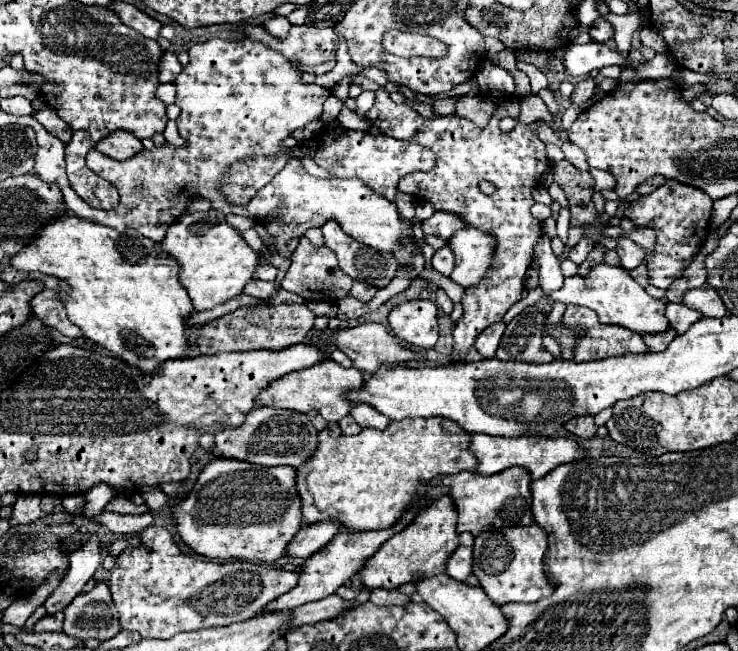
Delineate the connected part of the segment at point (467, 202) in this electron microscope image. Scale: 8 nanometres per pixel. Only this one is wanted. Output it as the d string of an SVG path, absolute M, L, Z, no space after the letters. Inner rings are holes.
M384 88L376 92L376 104L370 108L370 120L380 128L382 134L398 140L418 142L436 152L436 168L430 172L414 172L404 176L398 182L398 190L414 196L416 200L430 202L434 210L452 212L460 216L468 228L478 228L496 238L492 264L484 280L472 288L464 288L464 296L460 300L464 314L452 332L456 356L466 356L476 336L490 324L500 322L508 308L520 300L524 276L532 264L534 244L542 236L542 224L532 216L530 208L534 204L532 190L540 186L540 176L550 168L550 160L546 156L546 144L536 136L536 124L518 124L510 132L500 130L498 122L502 118L518 118L518 114L520 98L506 98L496 106L490 126L482 130L474 122L454 114L422 118L408 104L394 104ZM480 180L492 182L496 188L494 194L484 194L478 188Z

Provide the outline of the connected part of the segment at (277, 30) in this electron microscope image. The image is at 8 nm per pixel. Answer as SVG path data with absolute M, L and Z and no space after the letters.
M284 16L268 18L262 26L264 26L264 30L266 30L270 36L274 36L274 38L278 38L278 40L284 40L284 38L288 36L288 30L290 30L290 22L288 22L288 18L284 18Z

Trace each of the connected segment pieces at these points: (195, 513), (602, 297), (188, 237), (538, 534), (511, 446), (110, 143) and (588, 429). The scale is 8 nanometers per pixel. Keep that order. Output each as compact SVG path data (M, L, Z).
M212 460L200 472L194 488L172 508L172 522L178 526L180 540L196 554L210 560L260 560L276 562L284 556L286 544L300 530L302 512L300 498L296 492L296 470L288 466L260 468L256 464L246 464L240 460Z
M598 264L590 270L590 274L586 278L586 288L582 288L580 276L572 276L572 278L566 278L564 286L560 290L552 292L550 298L560 300L564 304L586 306L598 314L602 324L624 326L636 334L660 334L660 332L666 332L670 328L670 324L664 316L666 306L660 300L646 294L646 290L624 268Z
M188 212L180 216L162 242L162 250L180 264L180 284L188 290L196 312L216 308L230 298L236 298L258 264L258 254L242 240L236 228L232 228L222 212Z
M514 526L502 530L490 530L476 536L472 552L472 574L480 580L488 598L504 606L508 602L538 602L552 594L552 582L544 574L544 552L548 548L548 534L538 526Z
M472 434L468 448L478 460L478 468L476 468L478 474L482 472L484 476L490 476L490 474L498 474L512 466L522 466L530 472L532 480L546 476L550 470L554 470L560 464L572 462L572 460L578 460L584 456L584 452L578 448L578 444L570 438L506 438L506 436Z
M116 130L116 132L112 132L112 136L106 136L104 140L100 140L100 144L96 144L96 150L102 152L104 156L110 156L116 160L126 160L142 150L142 142L136 140L136 136L132 132Z
M578 416L576 420L570 420L566 424L566 430L574 436L580 436L580 438L592 438L596 434L594 418L592 416Z

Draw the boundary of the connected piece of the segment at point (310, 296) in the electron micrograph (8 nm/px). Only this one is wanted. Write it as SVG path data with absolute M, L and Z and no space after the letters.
M302 236L298 248L292 254L292 264L282 280L282 288L288 292L294 292L294 294L300 294L302 298L306 298L310 302L320 302L320 300L326 300L326 294L332 294L332 292L336 294L336 300L348 296L352 282L354 280L340 270L338 262L336 262L336 254L330 248L326 248L326 246L316 248L306 236Z

